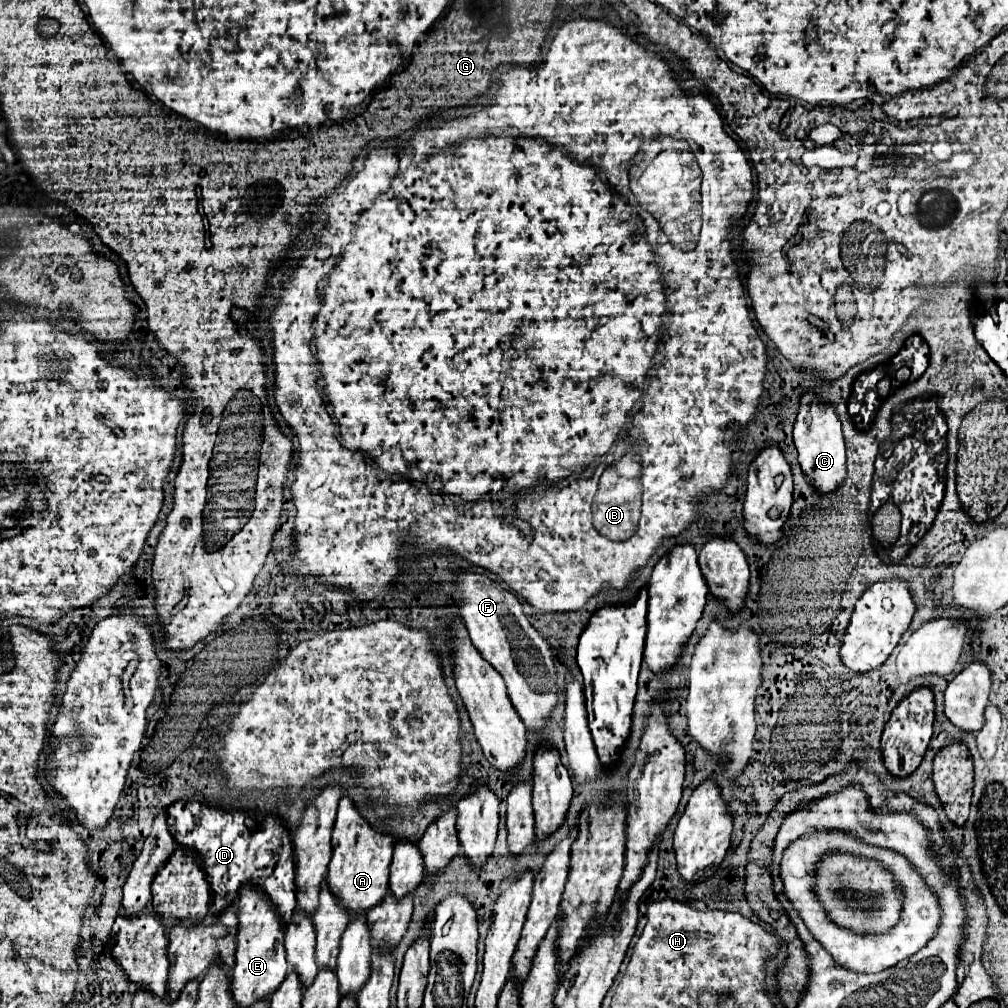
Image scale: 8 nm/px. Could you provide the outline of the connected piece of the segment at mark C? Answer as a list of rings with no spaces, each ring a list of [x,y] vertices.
[[[803,395],[795,431],[793,431],[793,441],[795,441],[795,449],[797,449],[797,463],[799,463],[801,471],[805,473],[809,485],[817,493],[827,495],[827,493],[833,493],[839,487],[843,487],[843,481],[847,477],[845,443],[843,443],[843,433],[841,433],[841,421],[839,421],[833,405],[819,403],[817,395]]]

